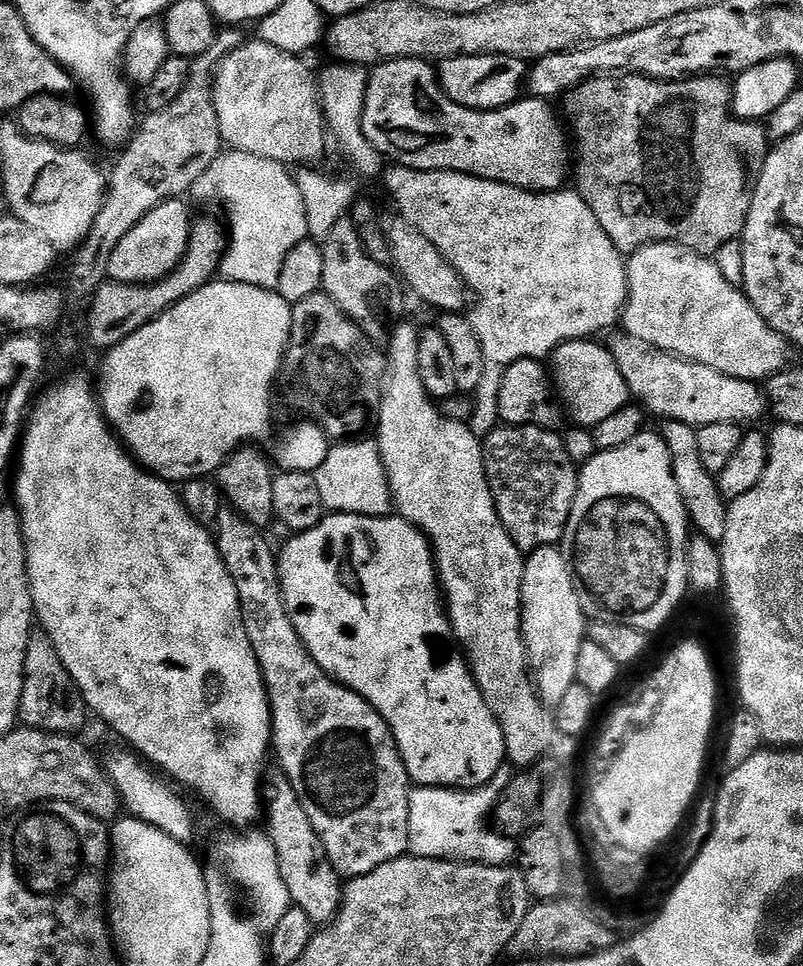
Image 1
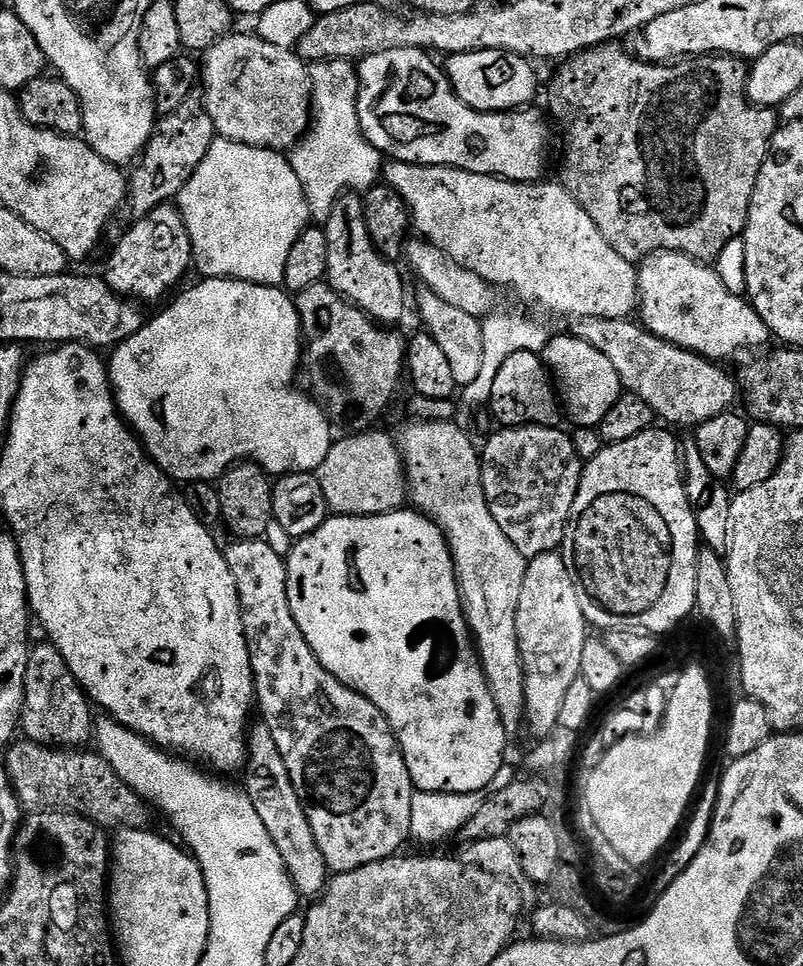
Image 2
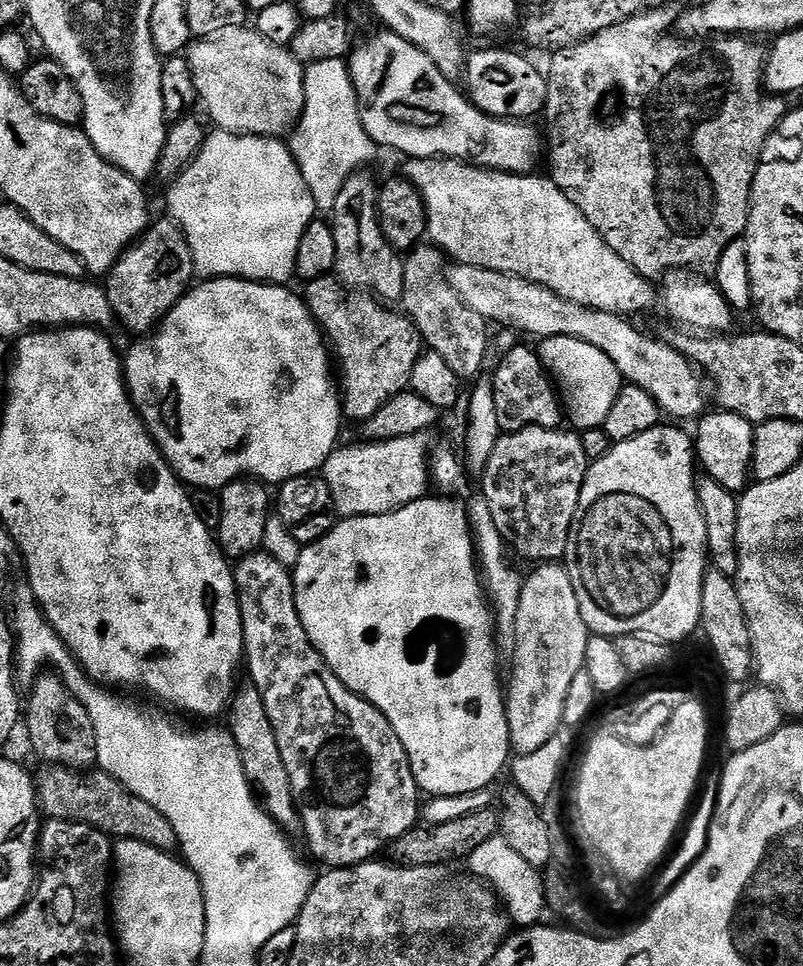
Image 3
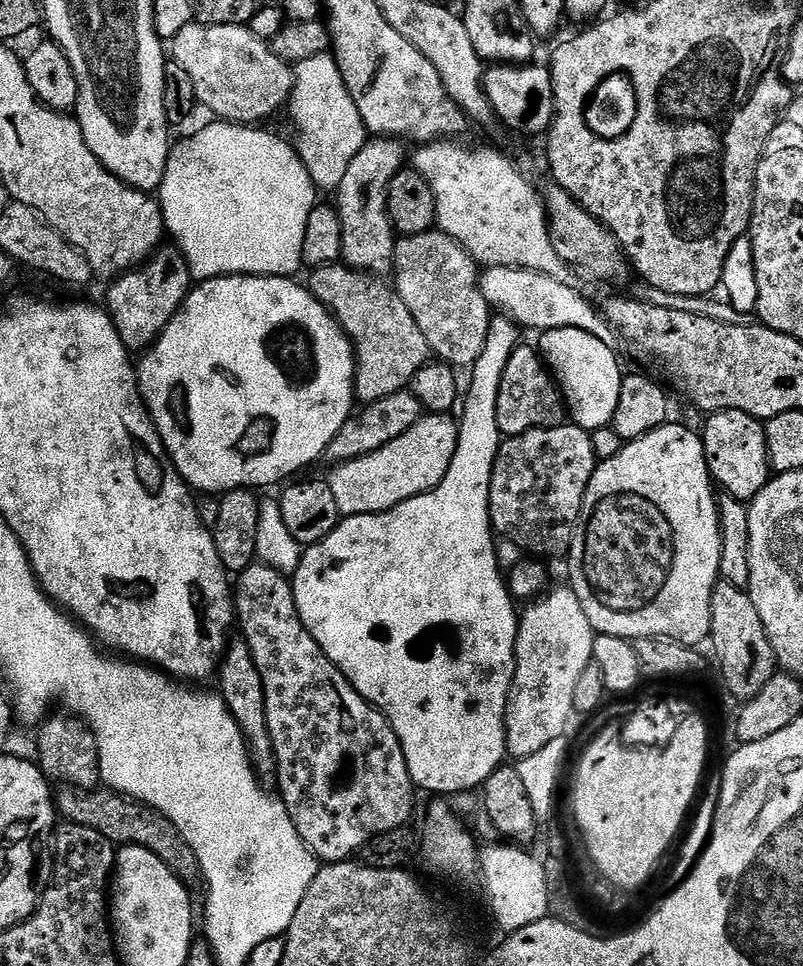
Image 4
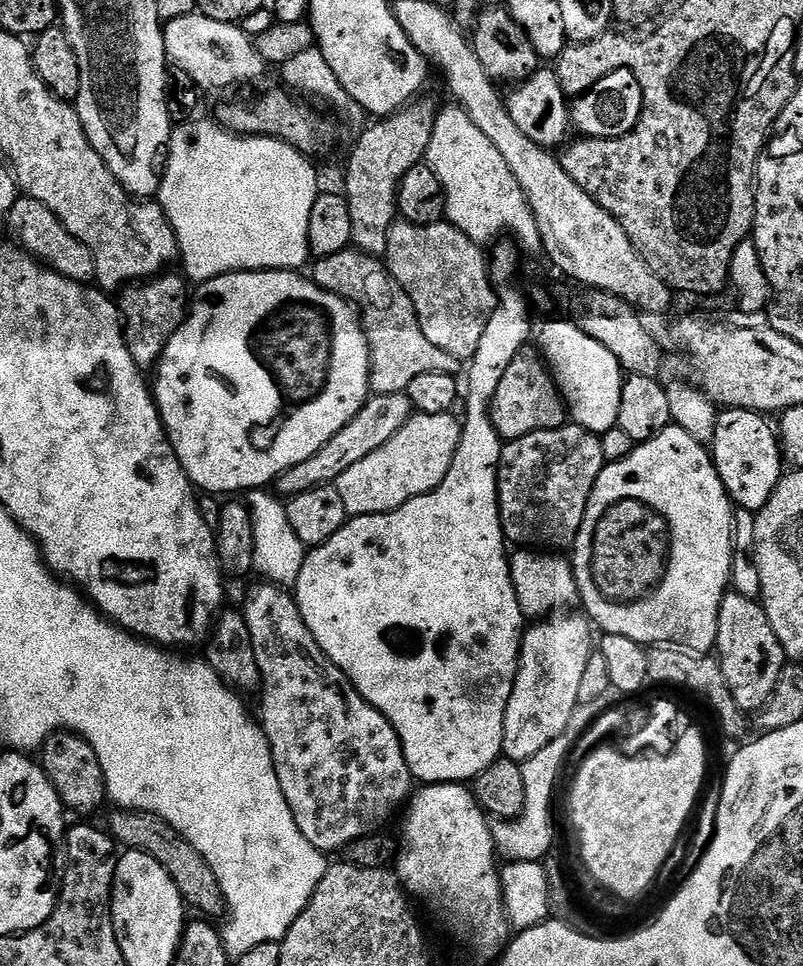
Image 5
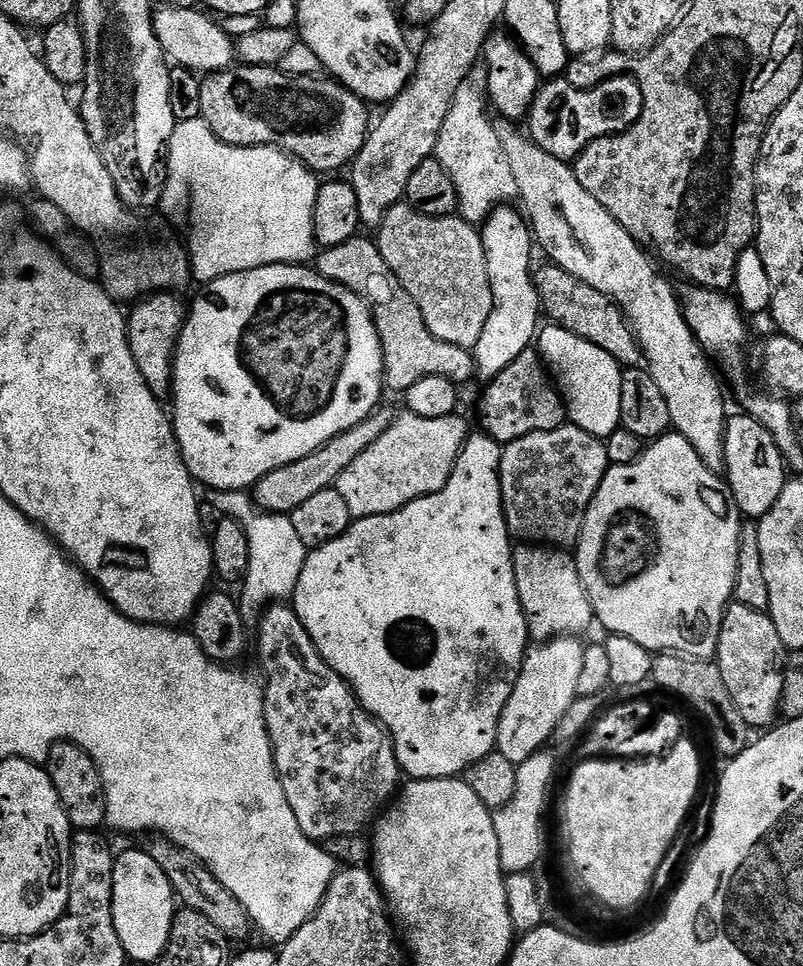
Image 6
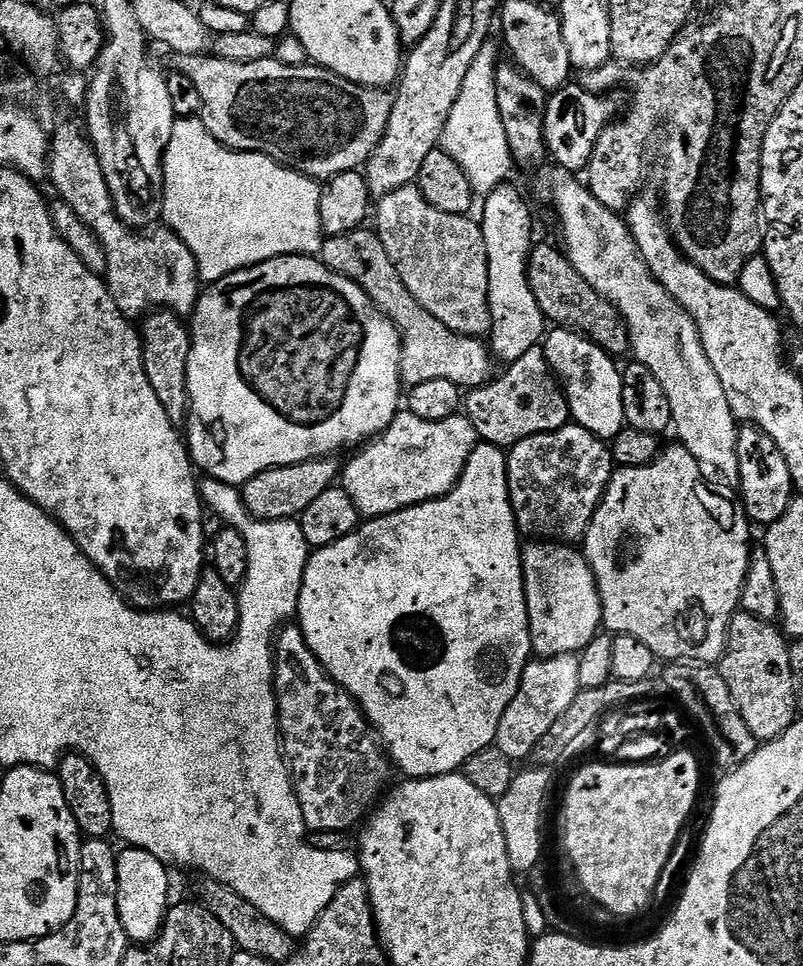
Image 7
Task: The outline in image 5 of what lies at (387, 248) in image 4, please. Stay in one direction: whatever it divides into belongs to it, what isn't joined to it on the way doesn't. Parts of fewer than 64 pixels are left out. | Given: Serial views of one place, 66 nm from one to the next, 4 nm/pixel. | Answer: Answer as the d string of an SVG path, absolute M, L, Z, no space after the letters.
M426 100L420 101L415 101L395 114L375 121L376 124L370 127L367 125L360 132L363 133L355 144L346 166L344 197L350 212L351 243L361 251L376 257L385 255L387 250L389 230L398 216L397 196L400 183L410 168L425 159L428 144L432 138L438 108L437 105L434 106Z

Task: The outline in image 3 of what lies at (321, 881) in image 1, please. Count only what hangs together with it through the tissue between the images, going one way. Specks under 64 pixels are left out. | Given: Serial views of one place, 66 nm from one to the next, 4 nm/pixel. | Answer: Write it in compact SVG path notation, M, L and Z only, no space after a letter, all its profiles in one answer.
M244 682L237 687L232 693L232 703L228 705L227 720L227 731L232 733L240 751L246 782L252 787L252 794L259 800L260 807L285 833L299 833L302 828L300 812L292 797L289 775L282 763L282 753L278 751L278 738L274 738L274 726L270 726L270 718L266 714L258 686Z

